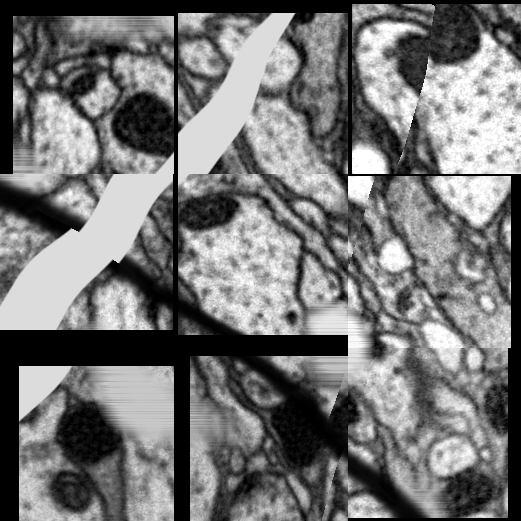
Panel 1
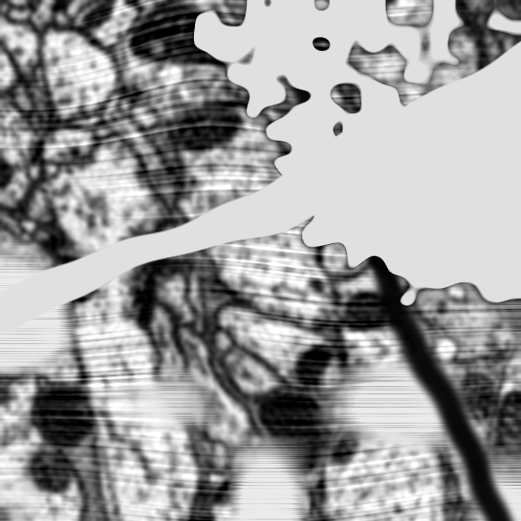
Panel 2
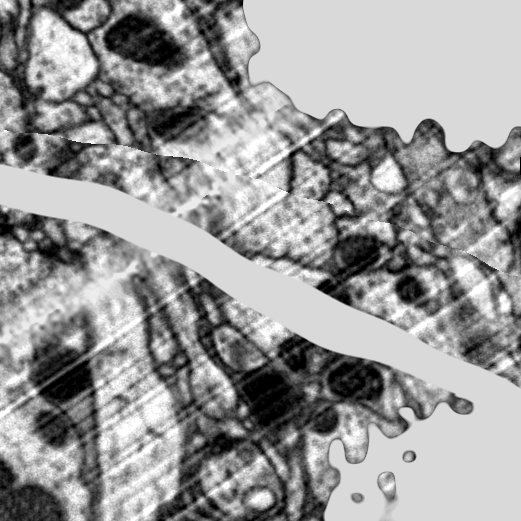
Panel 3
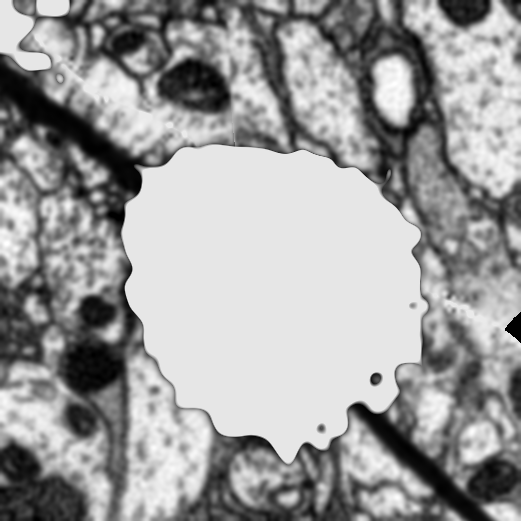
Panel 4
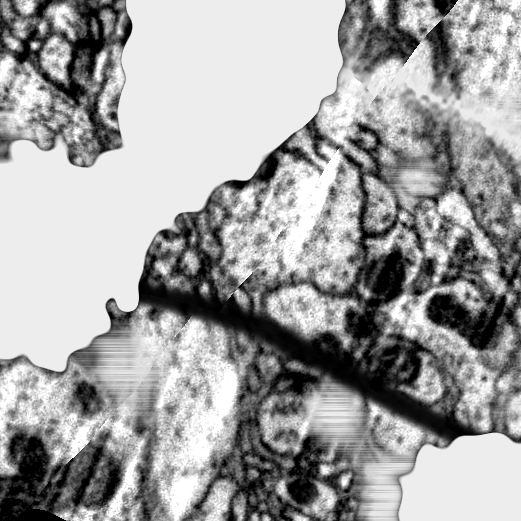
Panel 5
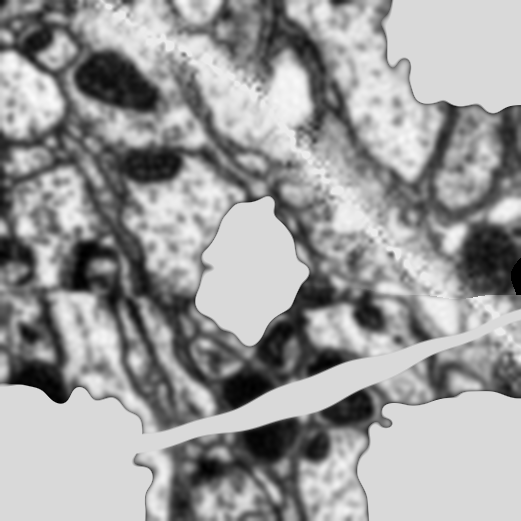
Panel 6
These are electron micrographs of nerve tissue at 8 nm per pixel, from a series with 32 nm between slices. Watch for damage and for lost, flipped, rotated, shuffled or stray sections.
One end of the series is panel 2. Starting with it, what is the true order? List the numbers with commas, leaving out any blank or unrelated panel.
2, 1, 6, 3, 4, 5

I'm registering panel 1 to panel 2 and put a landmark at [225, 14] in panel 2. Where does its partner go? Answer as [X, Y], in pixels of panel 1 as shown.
[186, 109]

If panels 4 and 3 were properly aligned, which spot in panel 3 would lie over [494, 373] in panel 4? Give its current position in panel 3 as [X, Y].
[501, 335]

